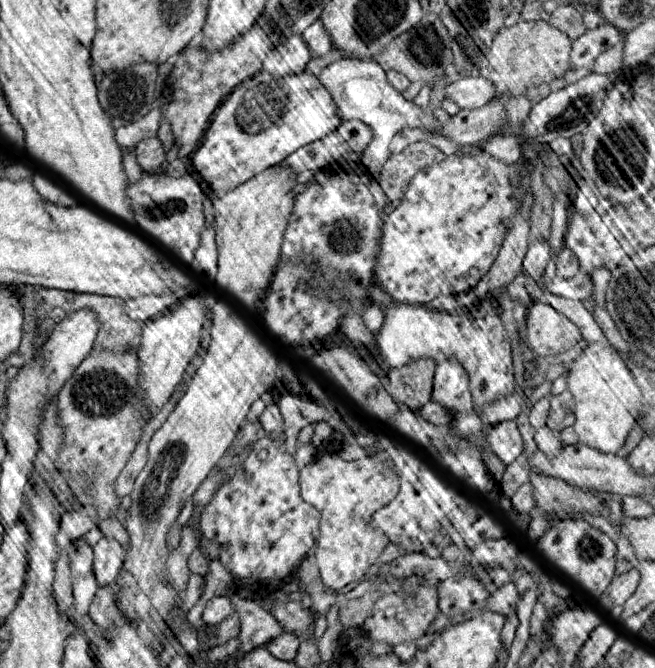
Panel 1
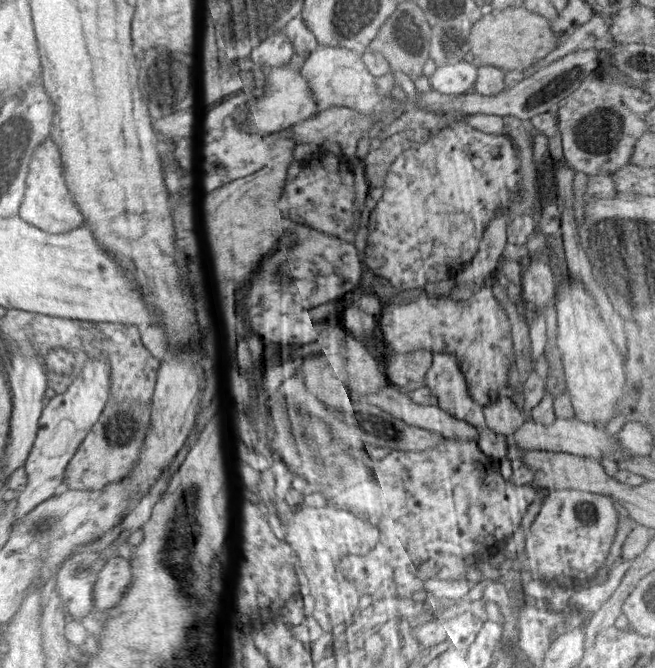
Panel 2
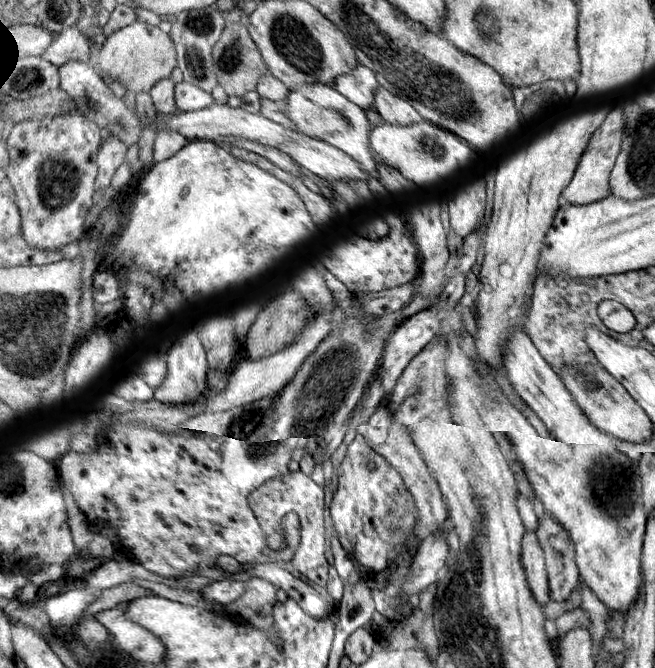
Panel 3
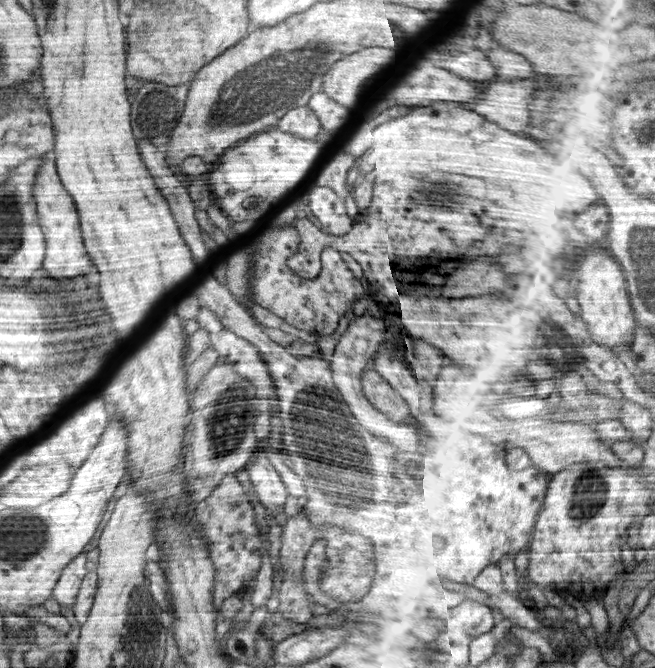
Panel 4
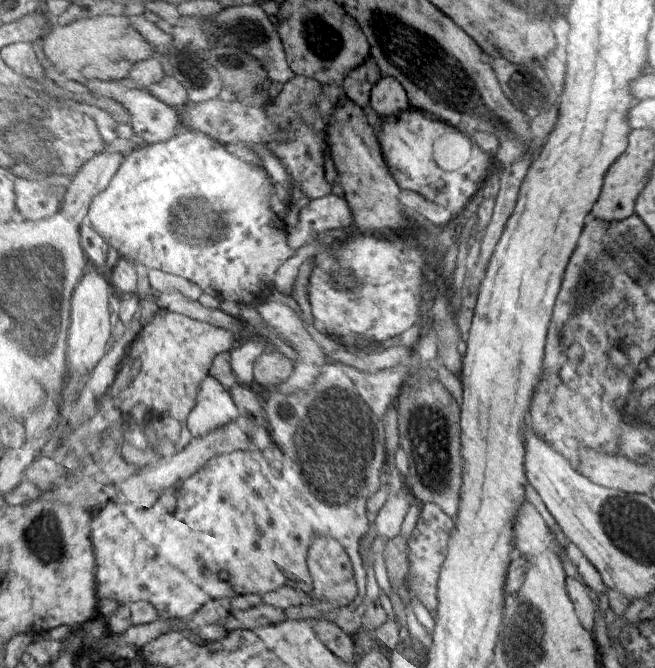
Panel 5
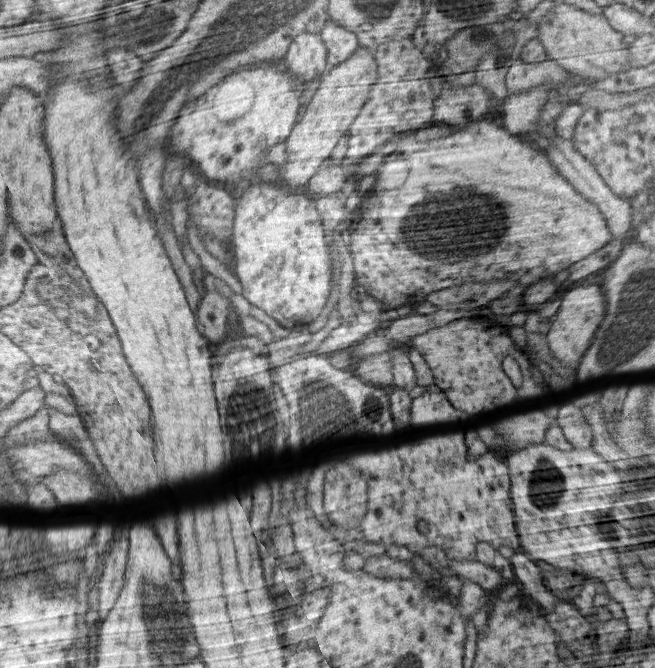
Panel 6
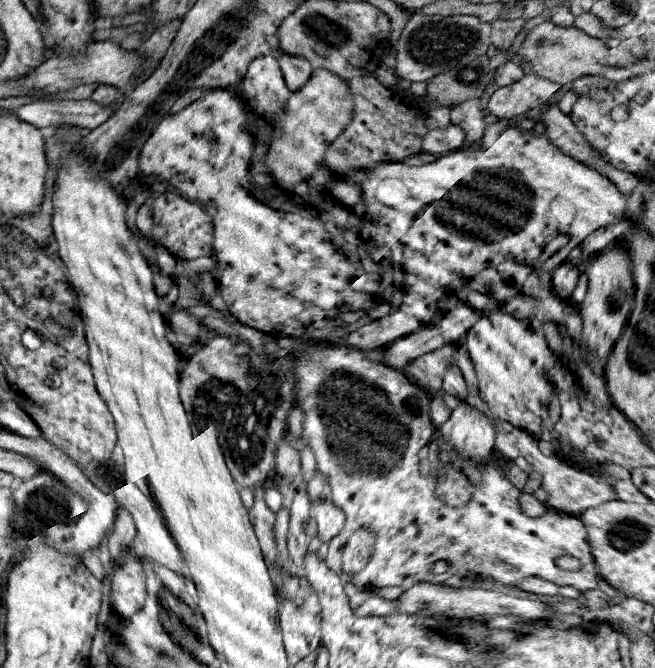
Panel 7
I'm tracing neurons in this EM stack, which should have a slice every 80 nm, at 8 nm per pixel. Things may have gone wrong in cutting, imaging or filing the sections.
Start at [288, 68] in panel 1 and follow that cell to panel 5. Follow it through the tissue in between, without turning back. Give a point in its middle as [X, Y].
[387, 96]

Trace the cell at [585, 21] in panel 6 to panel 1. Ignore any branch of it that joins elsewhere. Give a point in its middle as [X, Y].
[530, 54]

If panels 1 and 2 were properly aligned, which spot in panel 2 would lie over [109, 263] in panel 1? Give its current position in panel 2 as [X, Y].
[112, 291]

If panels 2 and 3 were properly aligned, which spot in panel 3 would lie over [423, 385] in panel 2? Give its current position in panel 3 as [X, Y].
[207, 358]

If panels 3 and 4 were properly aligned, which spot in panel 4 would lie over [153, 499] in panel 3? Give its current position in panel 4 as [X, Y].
[467, 499]

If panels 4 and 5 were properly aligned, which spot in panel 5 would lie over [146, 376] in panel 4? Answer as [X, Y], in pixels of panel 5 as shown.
[495, 377]

